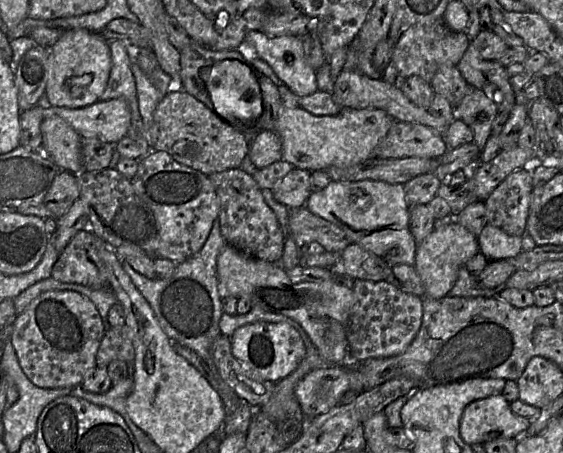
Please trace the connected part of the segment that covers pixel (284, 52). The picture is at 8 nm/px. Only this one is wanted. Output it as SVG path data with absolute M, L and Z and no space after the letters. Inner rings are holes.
M250 31L240 47L250 47L256 55L267 62L279 79L294 94L308 96L318 91L316 70L307 62L301 39L293 35L270 36L263 31Z

